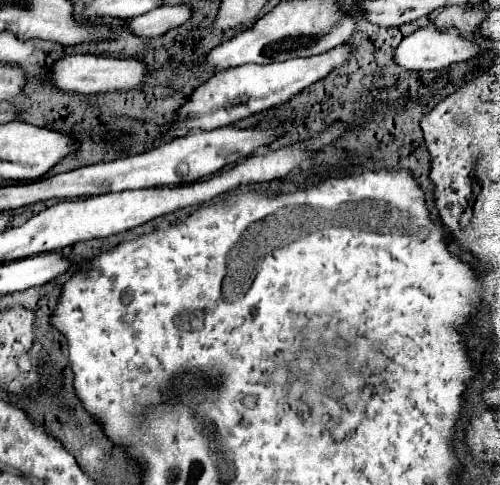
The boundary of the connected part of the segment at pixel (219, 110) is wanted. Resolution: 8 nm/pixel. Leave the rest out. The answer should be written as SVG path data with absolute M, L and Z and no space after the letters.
M344 43L340 47L334 47L332 51L326 51L322 55L314 55L314 57L288 59L288 61L270 63L270 65L240 65L236 69L220 71L192 93L188 103L180 109L180 117L172 125L170 135L184 137L194 129L202 129L202 131L220 129L220 127L226 127L252 113L280 105L284 101L288 101L292 95L306 89L308 85L324 79L324 75L328 75L328 71L334 71L336 67L340 67L340 63L344 63L344 59L348 59L348 51L352 51L352 45Z

